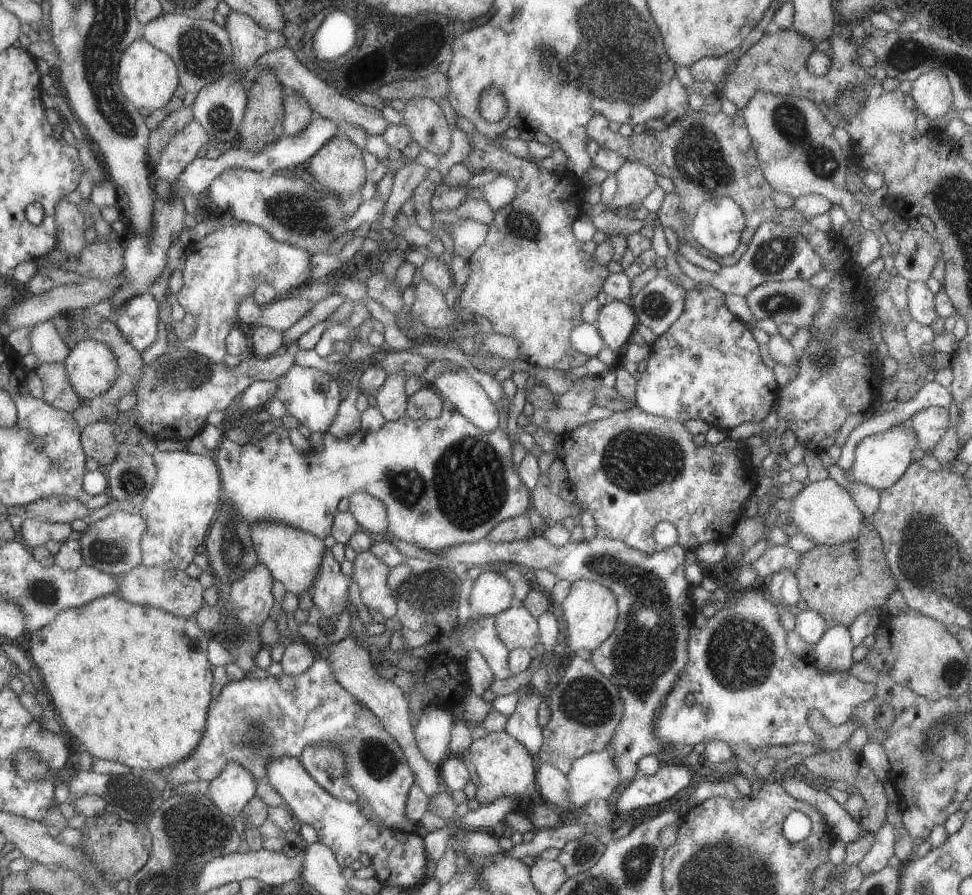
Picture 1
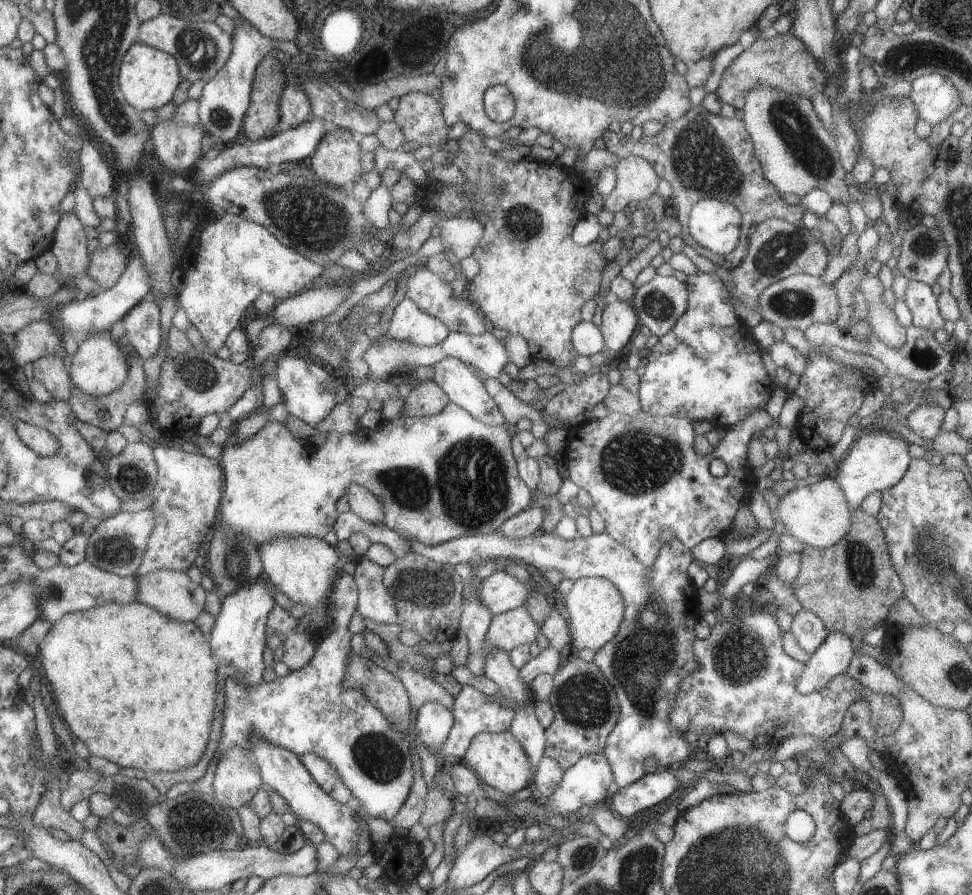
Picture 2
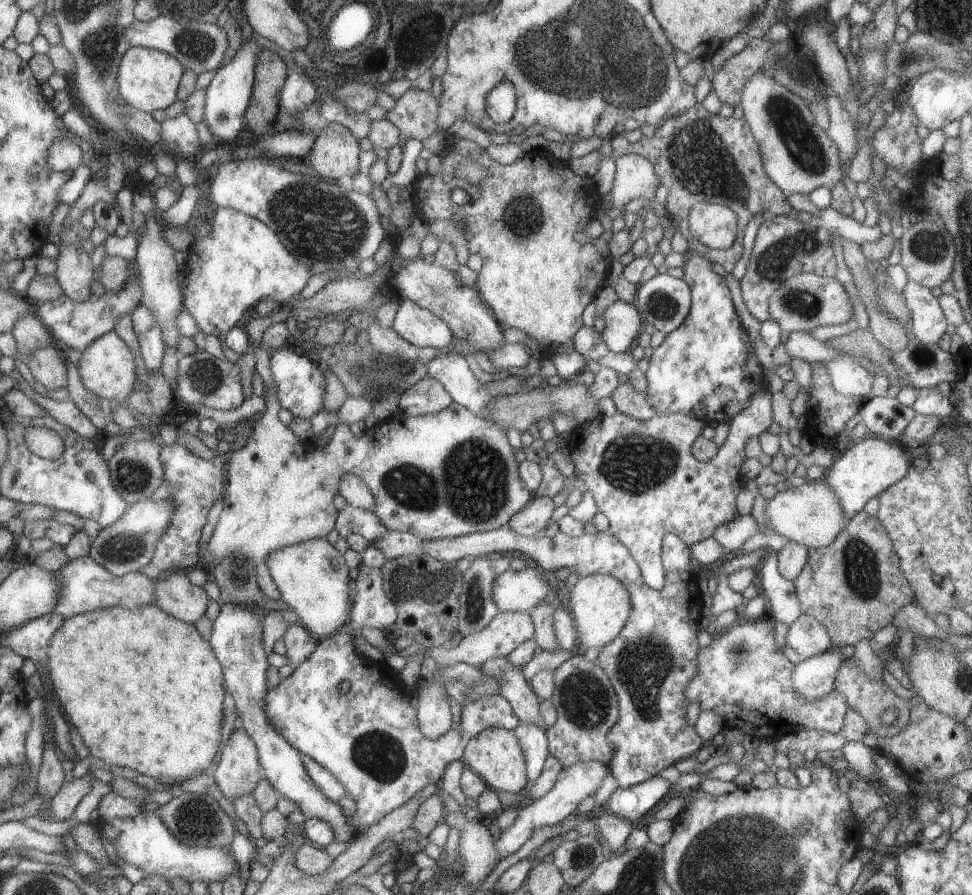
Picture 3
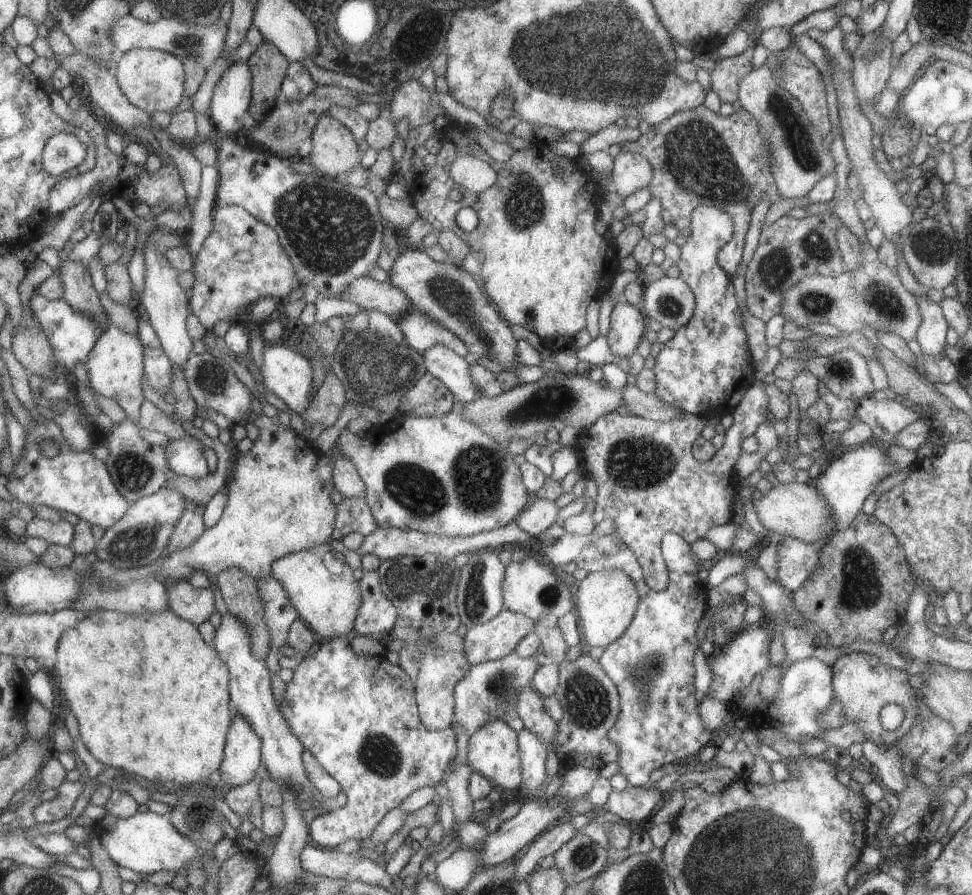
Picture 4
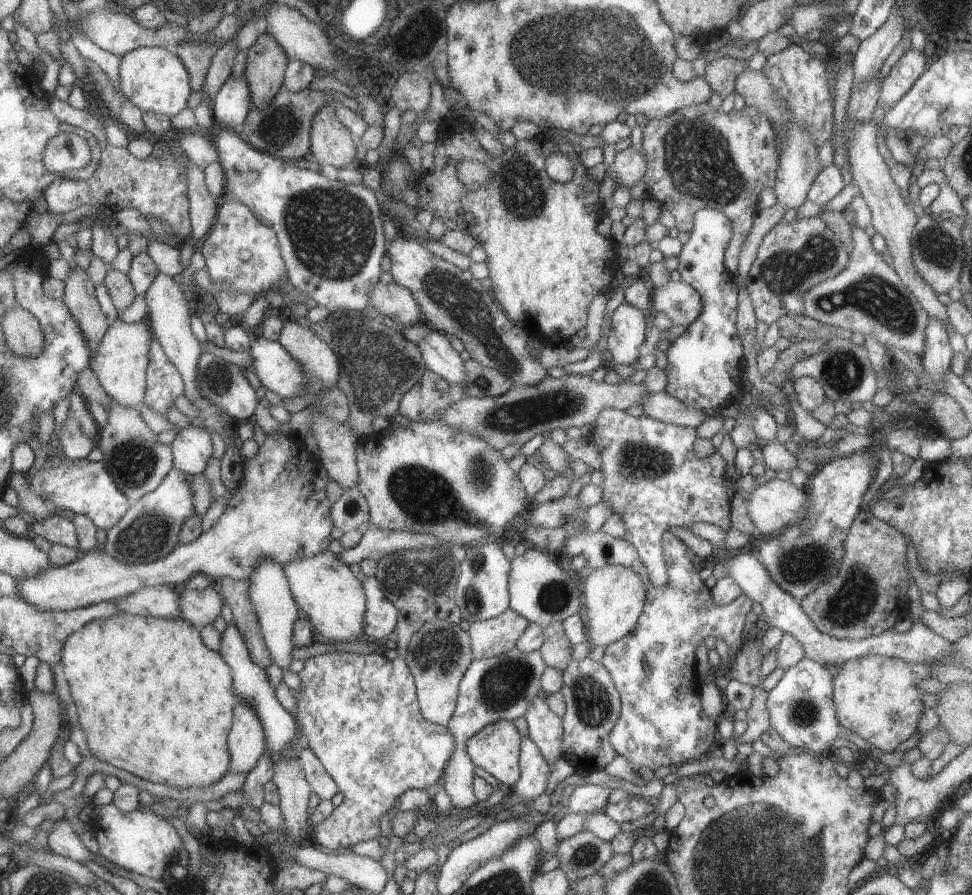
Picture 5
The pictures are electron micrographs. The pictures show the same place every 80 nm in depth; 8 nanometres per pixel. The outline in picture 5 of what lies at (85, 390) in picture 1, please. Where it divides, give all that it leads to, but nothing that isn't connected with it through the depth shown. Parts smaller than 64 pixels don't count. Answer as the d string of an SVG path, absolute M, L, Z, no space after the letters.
M118 318L98 350L98 356L92 358L90 368L96 374L102 388L110 398L128 409L138 409L146 396L146 368L150 364L149 346L151 332L145 319L134 323L123 323Z

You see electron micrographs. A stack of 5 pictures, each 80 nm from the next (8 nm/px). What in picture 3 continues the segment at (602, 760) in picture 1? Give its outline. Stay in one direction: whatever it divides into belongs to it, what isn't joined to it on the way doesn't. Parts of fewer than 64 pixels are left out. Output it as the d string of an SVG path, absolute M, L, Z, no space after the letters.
M597 761L578 762L562 768L551 790L541 798L527 800L521 808L516 810L517 817L511 823L512 825L501 831L500 836L494 842L500 860L515 852L531 836L533 828L557 824L557 822L570 818L573 813L576 813L575 807L583 798L587 796L593 798L599 785L608 774L607 764Z

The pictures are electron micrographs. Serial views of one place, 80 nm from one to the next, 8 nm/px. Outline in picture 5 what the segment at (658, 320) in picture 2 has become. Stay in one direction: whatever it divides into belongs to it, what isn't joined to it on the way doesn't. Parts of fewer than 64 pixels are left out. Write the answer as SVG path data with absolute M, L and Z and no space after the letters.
M671 281L653 288L650 294L651 313L663 314L673 325L687 326L697 318L701 308L698 292L683 281Z

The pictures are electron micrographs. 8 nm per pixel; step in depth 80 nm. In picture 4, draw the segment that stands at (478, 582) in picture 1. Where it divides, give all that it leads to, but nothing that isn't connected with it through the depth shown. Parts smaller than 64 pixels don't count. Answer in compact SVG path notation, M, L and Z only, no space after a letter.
M535 555L527 557L523 562L510 562L505 568L502 580L502 603L505 609L521 613L533 622L539 617L553 615L556 619L574 608L573 588L557 580L552 574L552 568L541 564Z

